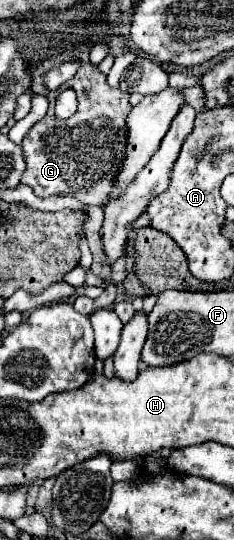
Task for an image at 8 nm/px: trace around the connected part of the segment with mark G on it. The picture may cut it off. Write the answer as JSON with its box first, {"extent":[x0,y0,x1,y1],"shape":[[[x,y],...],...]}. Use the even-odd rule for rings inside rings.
{"extent":[22,43,132,205],"shape":[[[82,43],[74,49],[66,49],[54,59],[40,63],[32,71],[32,91],[46,91],[42,85],[42,75],[50,67],[74,57],[82,61],[82,67],[70,81],[56,91],[48,91],[50,109],[46,117],[42,117],[42,121],[38,121],[22,139],[22,149],[28,163],[22,183],[32,187],[38,197],[66,195],[76,197],[86,205],[104,205],[114,189],[114,177],[118,175],[118,165],[122,165],[122,153],[126,151],[126,115],[130,113],[132,105],[128,103],[130,95],[122,93],[120,89],[112,89],[106,83],[106,75],[90,63],[90,47],[90,43]],[[66,87],[74,89],[78,97],[78,111],[70,117],[70,123],[60,121],[54,115],[54,101]]]}

